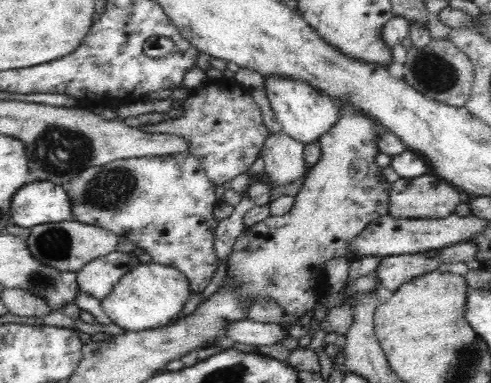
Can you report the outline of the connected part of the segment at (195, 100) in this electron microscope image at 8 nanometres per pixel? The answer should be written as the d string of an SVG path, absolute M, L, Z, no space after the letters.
M237 82L237 85L235 85L235 95L229 95L229 93L223 93L223 91L215 91L213 93L211 91L211 85L215 85L215 83L209 83L207 89L199 89L201 93L205 91L203 93L205 97L187 94L187 101L183 103L187 113L183 117L177 117L175 121L168 120L153 125L141 124L139 128L145 133L164 133L171 134L174 137L180 137L186 143L188 153L199 159L205 168L208 178L213 184L218 186L226 181L231 181L239 173L245 173L249 169L249 166L260 157L264 140L267 139L269 131L264 122L261 108L259 108L259 105L251 97L247 87Z

